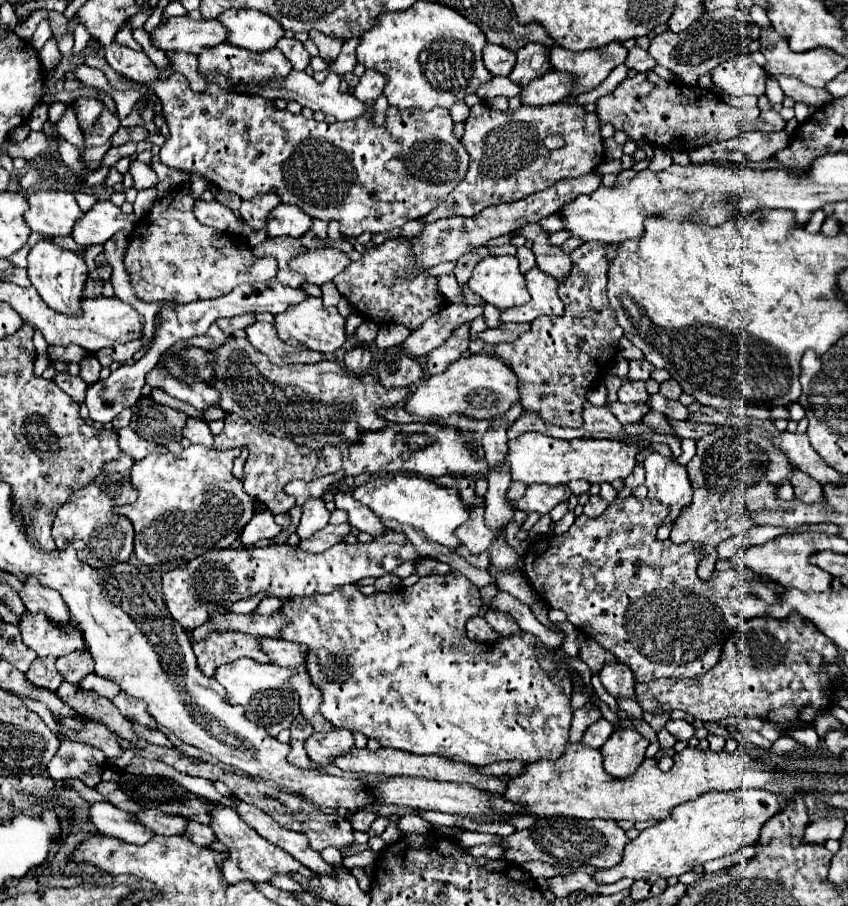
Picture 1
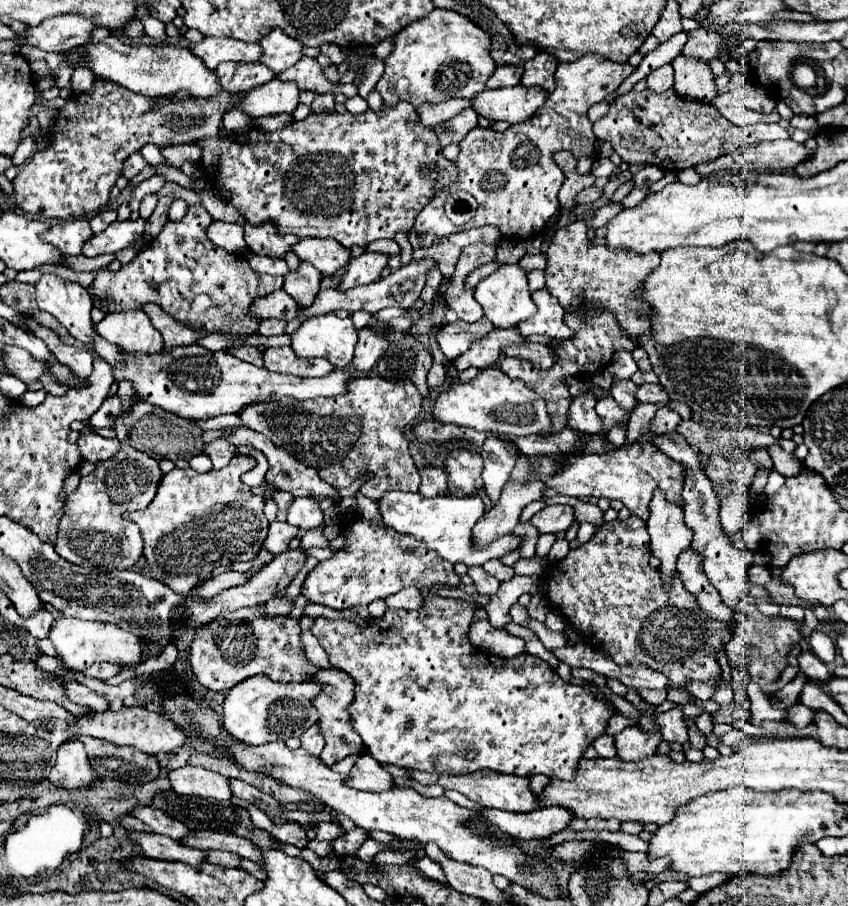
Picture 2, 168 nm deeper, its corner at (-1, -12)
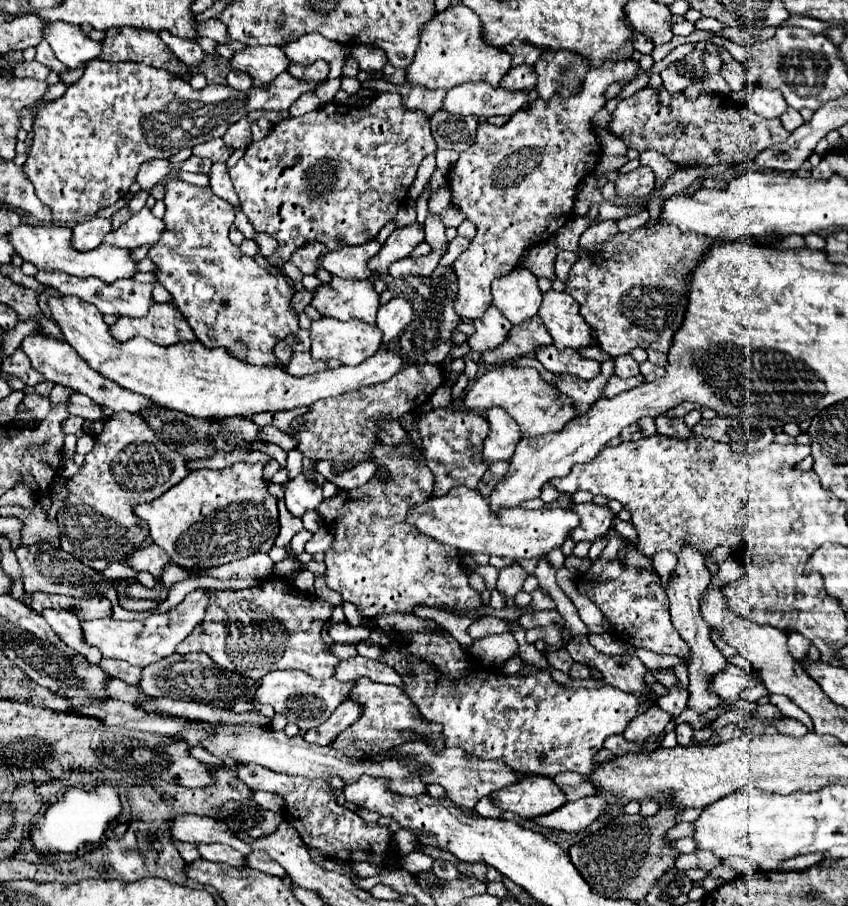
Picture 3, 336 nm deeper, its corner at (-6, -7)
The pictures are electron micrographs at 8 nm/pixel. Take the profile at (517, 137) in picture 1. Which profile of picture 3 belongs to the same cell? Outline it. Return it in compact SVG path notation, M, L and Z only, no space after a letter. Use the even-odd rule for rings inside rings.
M605 60L601 66L591 66L583 78L581 90L569 98L553 96L553 100L537 98L525 110L515 112L507 124L493 126L489 122L479 124L475 142L459 154L457 162L449 172L451 206L465 212L467 220L477 226L477 236L469 248L453 262L457 276L457 296L453 300L455 312L465 320L477 320L491 306L491 282L507 274L531 244L549 240L573 214L575 188L577 184L595 170L603 150L597 134L591 126L595 112L605 108L605 92L613 82L633 78L639 70L637 60Z

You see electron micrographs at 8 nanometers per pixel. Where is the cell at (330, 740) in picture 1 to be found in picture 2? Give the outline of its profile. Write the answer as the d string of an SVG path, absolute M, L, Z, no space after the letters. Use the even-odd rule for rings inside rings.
M364 753L358 757L356 765L352 767L348 785L356 789L366 789L366 791L372 791L372 789L384 791L384 789L394 787L394 779L372 755Z

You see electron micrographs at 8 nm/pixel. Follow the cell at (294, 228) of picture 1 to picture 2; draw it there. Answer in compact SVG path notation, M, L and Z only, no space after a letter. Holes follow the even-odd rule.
M300 239L294 245L294 253L302 261L312 263L322 275L334 275L340 267L350 263L350 249L344 249L338 241L332 239Z

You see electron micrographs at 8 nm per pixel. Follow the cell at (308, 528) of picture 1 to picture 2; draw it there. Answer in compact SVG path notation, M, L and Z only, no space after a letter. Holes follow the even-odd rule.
M294 497L292 505L288 507L288 517L286 521L290 525L296 525L304 531L314 529L322 523L322 511L318 505L318 499L312 497Z

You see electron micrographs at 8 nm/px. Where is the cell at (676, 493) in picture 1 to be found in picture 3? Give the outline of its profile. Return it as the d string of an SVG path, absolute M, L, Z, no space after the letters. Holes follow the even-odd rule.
M683 544L677 554L677 566L669 578L669 584L667 584L667 596L671 600L671 618L673 618L673 624L675 628L679 630L681 638L689 644L691 652L693 652L693 658L689 662L689 708L693 708L695 712L703 714L711 708L715 708L719 704L719 698L711 692L707 692L707 682L709 682L709 676L723 670L727 660L723 658L723 654L719 652L719 648L711 642L711 630L709 626L705 624L705 620L701 618L701 612L699 612L699 596L705 592L707 584L709 584L709 572L703 564L703 556L695 550L695 548L689 548L689 544Z

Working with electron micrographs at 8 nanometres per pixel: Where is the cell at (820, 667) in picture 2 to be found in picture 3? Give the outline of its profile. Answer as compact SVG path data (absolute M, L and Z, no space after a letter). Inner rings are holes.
M791 632L789 634L789 640L787 640L787 646L789 646L789 652L801 662L807 654L809 654L809 648L811 648L811 640L805 638L803 634L797 634L797 632Z

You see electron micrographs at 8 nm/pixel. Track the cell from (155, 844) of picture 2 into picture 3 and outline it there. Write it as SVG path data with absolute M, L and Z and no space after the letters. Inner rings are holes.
M195 844L199 856L209 862L225 862L229 866L243 866L243 854L225 844Z

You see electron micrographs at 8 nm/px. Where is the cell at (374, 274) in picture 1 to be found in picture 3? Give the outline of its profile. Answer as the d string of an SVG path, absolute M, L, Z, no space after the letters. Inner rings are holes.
M419 224L407 226L407 228L397 228L393 230L393 234L387 238L387 242L383 244L383 248L379 250L377 256L369 258L369 268L373 272L377 272L379 276L387 274L387 268L401 258L407 258L411 254L411 250L423 242L423 228Z

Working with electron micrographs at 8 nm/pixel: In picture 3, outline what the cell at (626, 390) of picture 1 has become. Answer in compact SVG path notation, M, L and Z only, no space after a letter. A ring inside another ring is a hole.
M617 356L615 358L615 374L619 378L631 378L631 376L637 376L639 374L639 364L629 356Z

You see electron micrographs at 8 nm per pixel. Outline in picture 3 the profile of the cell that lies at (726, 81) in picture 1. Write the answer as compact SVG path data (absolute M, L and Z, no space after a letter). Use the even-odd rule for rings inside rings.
M755 88L747 102L761 118L779 118L787 110L787 102L783 100L779 90L763 90Z

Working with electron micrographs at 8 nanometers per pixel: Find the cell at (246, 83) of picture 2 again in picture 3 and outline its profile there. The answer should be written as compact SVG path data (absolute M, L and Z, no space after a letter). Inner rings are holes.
M231 70L227 74L227 86L235 88L235 90L247 90L249 86L253 86L253 78L247 72L239 72L239 70Z

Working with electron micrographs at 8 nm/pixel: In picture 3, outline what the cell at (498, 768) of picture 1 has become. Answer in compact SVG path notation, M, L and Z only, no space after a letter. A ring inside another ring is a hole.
M557 774L553 782L565 792L567 800L577 800L583 796L597 794L589 784L589 780L585 780L585 776L579 776L579 774Z

